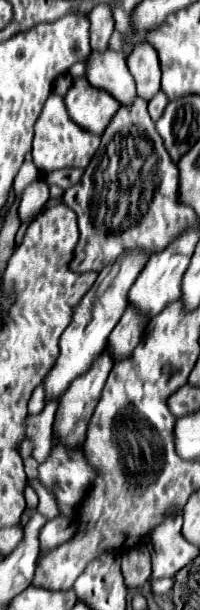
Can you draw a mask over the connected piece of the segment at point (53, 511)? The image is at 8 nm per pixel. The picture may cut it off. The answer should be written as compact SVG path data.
M27 479L27 485L32 486L38 495L38 511L48 520L54 519L60 515L58 505L54 496L39 482L39 480Z

